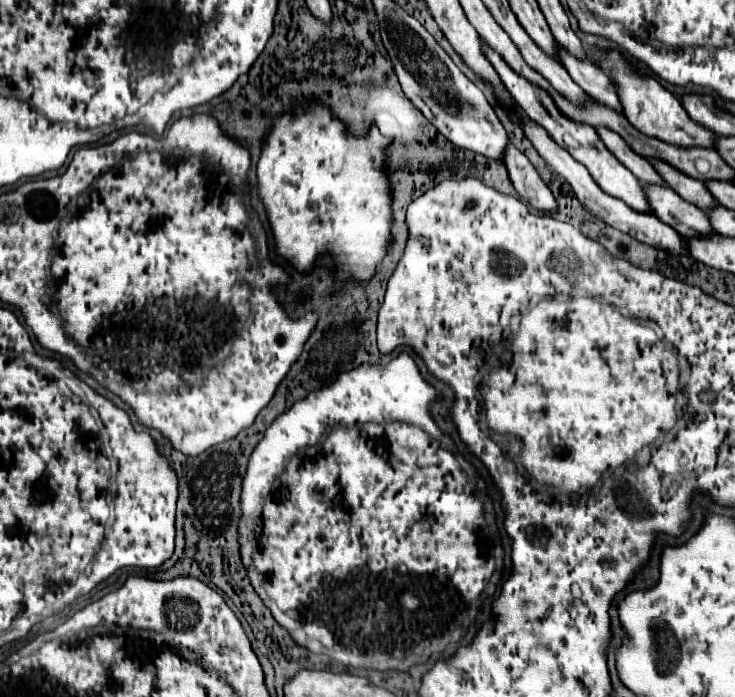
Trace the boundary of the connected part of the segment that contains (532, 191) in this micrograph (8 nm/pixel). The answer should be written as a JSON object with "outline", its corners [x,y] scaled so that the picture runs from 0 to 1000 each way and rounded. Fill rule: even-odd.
{"outline":[[[693,208],[687,220],[687,240],[693,245],[693,254],[703,280],[714,291],[720,291],[725,300],[739,303],[739,306],[755,306],[761,300],[750,271],[733,254],[722,231],[698,208]]]}

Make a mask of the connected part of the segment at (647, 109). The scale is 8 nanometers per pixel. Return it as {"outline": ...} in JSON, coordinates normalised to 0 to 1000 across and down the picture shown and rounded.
{"outline":[[[801,67],[799,73],[801,73],[804,85],[815,88],[818,99],[823,99],[839,119],[839,128],[845,131],[842,139],[845,139],[845,148],[850,156],[850,168],[867,188],[872,188],[880,197],[891,197],[897,202],[905,202],[905,205],[913,205],[921,211],[959,211],[959,214],[967,211],[970,214],[976,191],[970,191],[959,179],[943,174],[937,168],[937,162],[932,159],[932,154],[927,151],[927,145],[916,133],[902,128],[891,113],[867,108],[839,73],[818,73],[812,67]]]}

